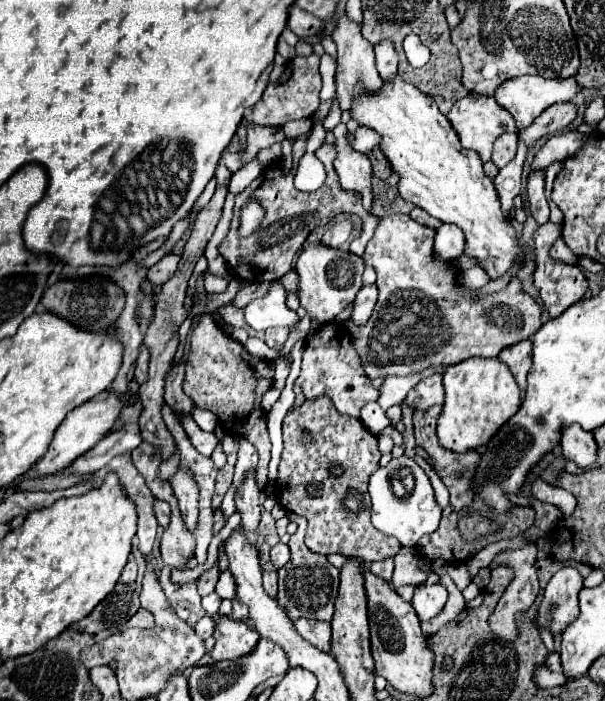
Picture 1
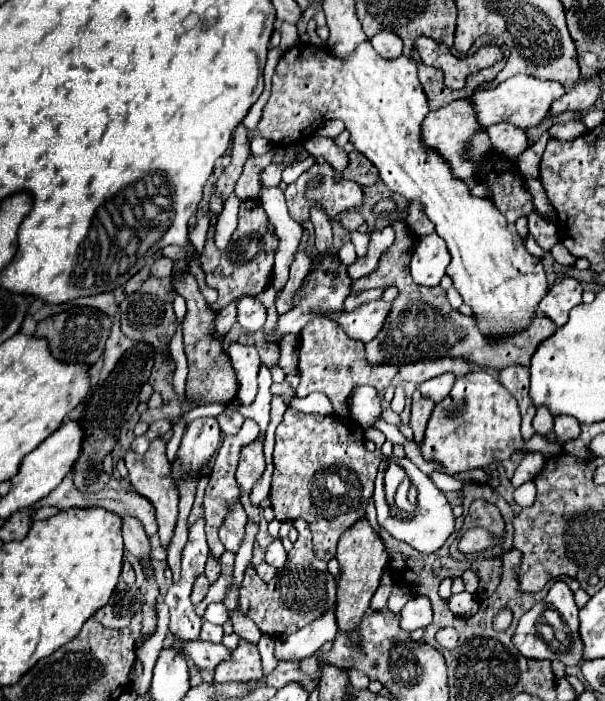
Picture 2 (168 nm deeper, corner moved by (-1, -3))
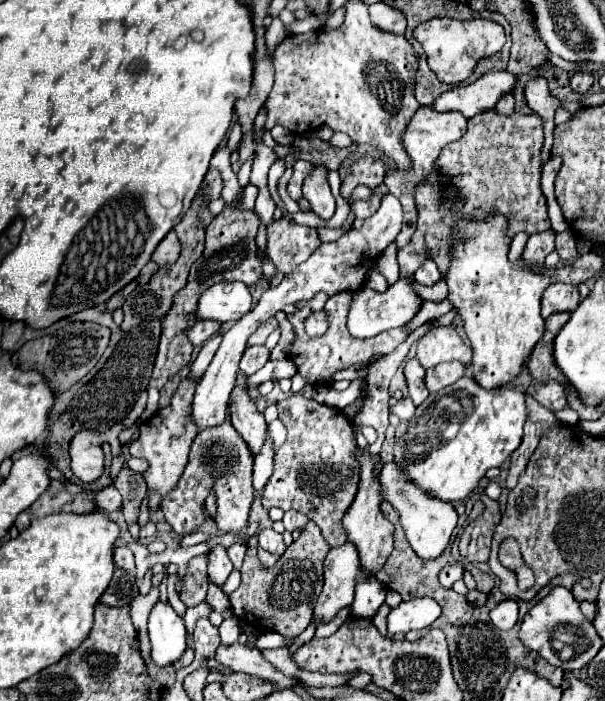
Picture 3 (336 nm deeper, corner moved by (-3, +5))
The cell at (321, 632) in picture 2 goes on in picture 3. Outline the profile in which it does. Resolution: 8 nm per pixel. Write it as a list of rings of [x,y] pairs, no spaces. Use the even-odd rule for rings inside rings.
[[[351,542],[329,550],[323,562],[323,592],[315,604],[317,622],[329,622],[341,608],[353,604],[359,566],[359,552]]]

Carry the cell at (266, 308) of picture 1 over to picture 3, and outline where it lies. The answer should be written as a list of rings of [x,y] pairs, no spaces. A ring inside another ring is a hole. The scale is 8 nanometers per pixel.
[[[217,282],[207,288],[197,302],[197,320],[237,322],[251,308],[251,294],[241,282]]]

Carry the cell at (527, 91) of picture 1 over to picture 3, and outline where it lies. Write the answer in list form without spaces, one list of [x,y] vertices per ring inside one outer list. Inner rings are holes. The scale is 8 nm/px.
[[[487,72],[469,86],[455,86],[443,92],[431,108],[437,112],[461,112],[465,118],[473,118],[477,112],[493,108],[505,92],[515,86],[515,76],[511,72]]]

